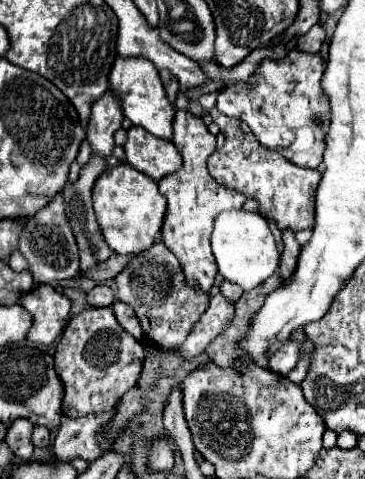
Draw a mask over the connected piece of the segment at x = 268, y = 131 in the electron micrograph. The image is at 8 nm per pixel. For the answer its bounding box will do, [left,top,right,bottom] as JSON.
[217,48,329,168]

